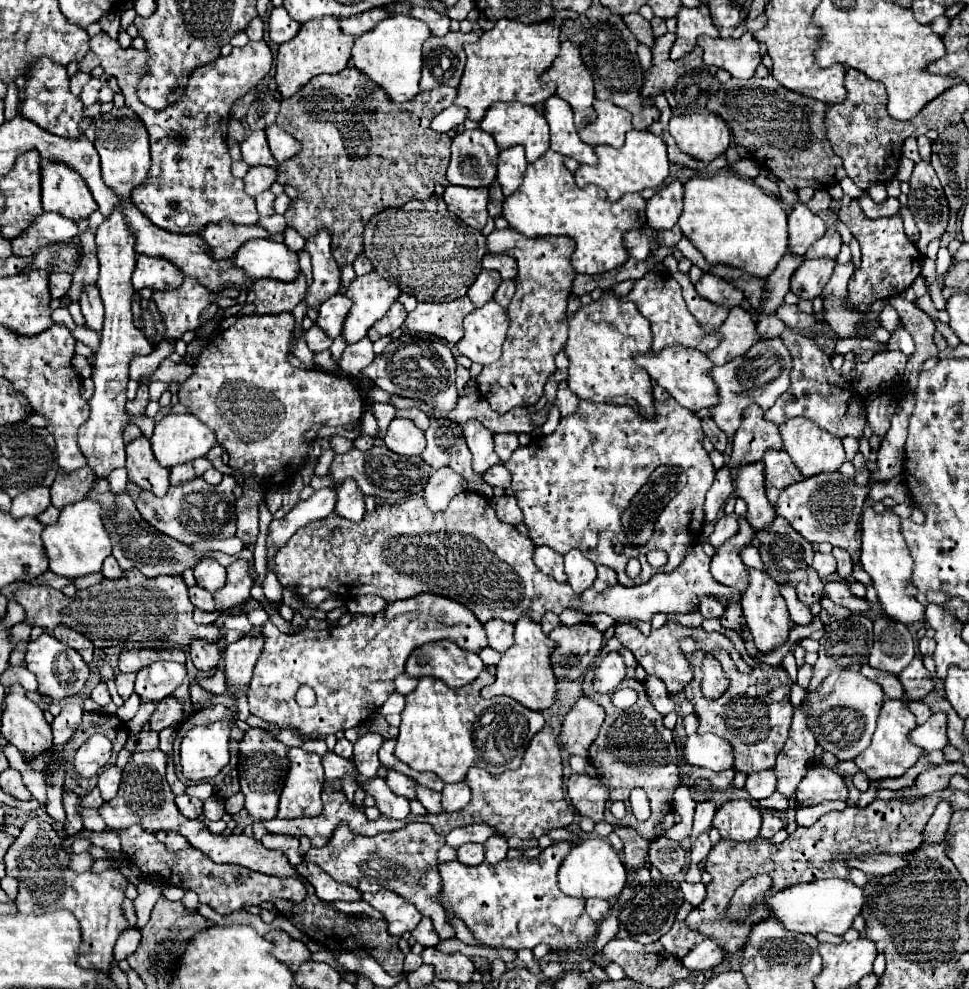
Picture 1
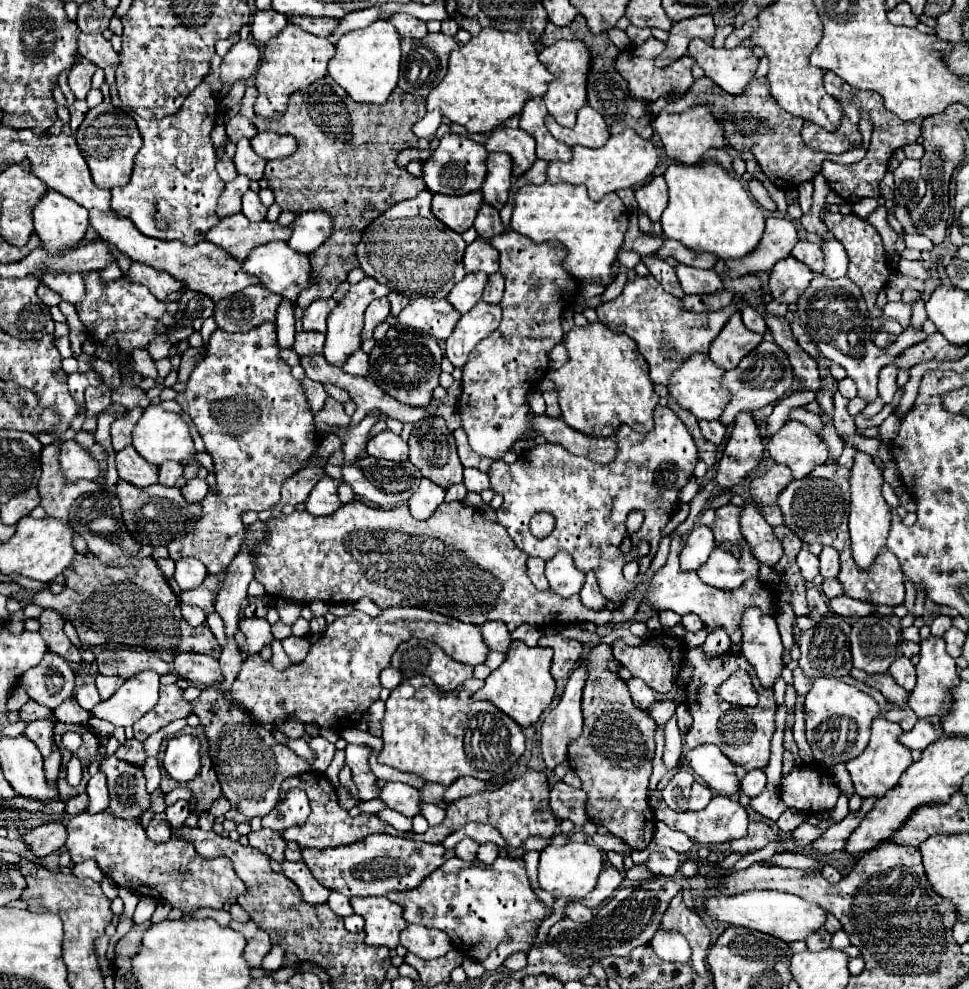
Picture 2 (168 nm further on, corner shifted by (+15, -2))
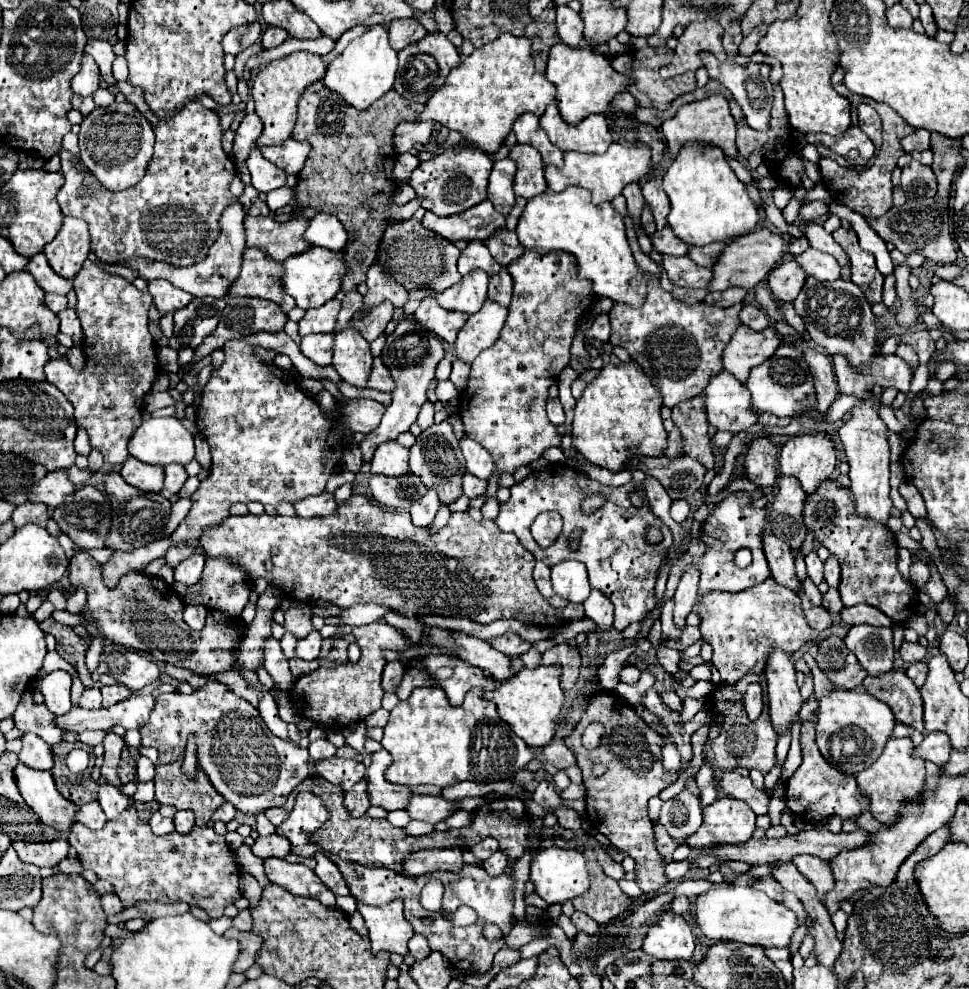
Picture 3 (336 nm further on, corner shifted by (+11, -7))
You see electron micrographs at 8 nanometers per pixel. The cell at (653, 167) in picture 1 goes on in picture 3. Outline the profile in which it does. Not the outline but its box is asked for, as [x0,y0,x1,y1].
[546,144,650,204]

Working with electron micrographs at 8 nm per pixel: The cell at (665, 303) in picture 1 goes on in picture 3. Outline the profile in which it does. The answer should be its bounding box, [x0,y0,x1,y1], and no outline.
[610,278,742,408]

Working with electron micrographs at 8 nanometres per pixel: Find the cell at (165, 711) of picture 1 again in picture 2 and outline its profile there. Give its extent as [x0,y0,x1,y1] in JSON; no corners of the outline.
[134,685,308,819]

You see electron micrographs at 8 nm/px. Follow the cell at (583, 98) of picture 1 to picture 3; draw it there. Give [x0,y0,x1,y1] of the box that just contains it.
[546,42,632,124]

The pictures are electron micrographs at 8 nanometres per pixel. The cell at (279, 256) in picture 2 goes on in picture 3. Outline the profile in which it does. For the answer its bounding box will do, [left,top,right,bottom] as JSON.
[284,246,348,310]

